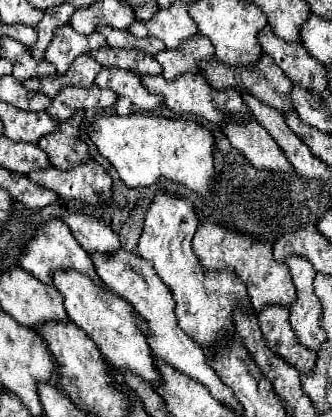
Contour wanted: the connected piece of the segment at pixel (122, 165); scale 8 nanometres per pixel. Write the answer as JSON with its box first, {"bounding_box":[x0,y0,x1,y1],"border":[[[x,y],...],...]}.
{"bounding_box":[87,115,213,195],"border":[[[103,115],[97,117],[93,123],[87,125],[89,139],[97,145],[99,153],[115,167],[119,173],[121,181],[127,187],[149,187],[157,183],[159,179],[171,179],[177,183],[187,185],[195,193],[207,195],[209,193],[209,183],[213,183],[213,135],[201,127],[197,121],[191,119],[167,119],[167,117],[153,117],[153,115]]]}

